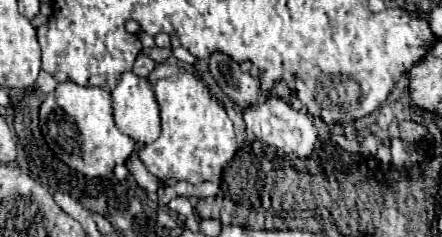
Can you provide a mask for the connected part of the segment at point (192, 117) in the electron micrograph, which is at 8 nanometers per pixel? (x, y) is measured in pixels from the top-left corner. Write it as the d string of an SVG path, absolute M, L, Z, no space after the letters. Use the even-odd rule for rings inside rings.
M158 64L148 76L162 116L162 134L152 144L138 150L140 160L162 184L174 186L180 180L202 184L206 180L220 182L224 166L236 156L238 144L232 120L218 100L210 94L206 82L190 70L176 64Z

